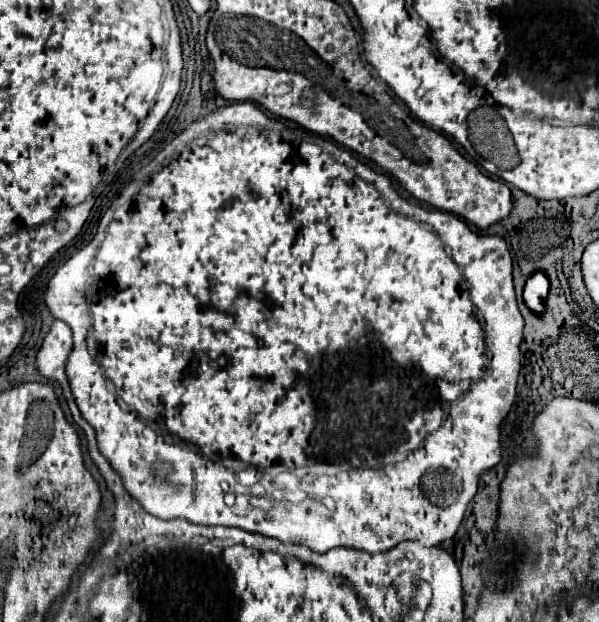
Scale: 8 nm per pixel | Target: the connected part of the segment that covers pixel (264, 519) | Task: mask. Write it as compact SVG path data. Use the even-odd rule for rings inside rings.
M233 103L233 105L227 105L227 107L223 107L223 109L219 109L219 111L215 111L215 113L211 113L211 115L207 115L207 117L203 117L203 119L199 119L199 121L195 121L195 123L193 123L193 125L191 125L191 127L189 127L189 129L187 129L187 131L182 131L182 132L181 132L181 135L179 135L179 137L175 137L175 141L171 141L171 143L169 143L169 145L167 145L167 146L166 146L166 147L165 147L165 148L164 148L164 149L163 149L163 150L161 150L161 151L160 151L160 152L159 152L159 153L158 153L158 155L157 155L157 157L155 157L155 159L153 159L153 161L151 161L151 163L149 163L149 165L147 165L147 166L145 166L145 167L143 167L143 168L142 168L142 169L141 169L141 170L139 170L139 171L138 171L138 172L137 172L137 173L135 173L135 174L134 174L134 175L133 175L133 177L132 177L132 178L131 178L131 179L130 179L130 180L129 180L129 182L128 182L128 183L127 183L127 184L126 184L126 185L125 185L125 186L124 186L124 188L123 188L123 189L122 189L122 190L121 190L121 191L120 191L120 194L119 194L119 196L118 196L118 197L117 197L117 198L119 198L119 199L117 199L117 201L113 201L113 205L111 205L111 206L110 206L110 207L109 207L109 209L107 209L107 211L106 211L106 212L105 212L105 214L104 214L104 215L103 215L103 217L102 217L102 218L101 218L101 219L100 219L100 222L99 222L99 225L98 225L98 226L99 226L99 227L98 227L98 229L97 229L97 230L98 230L98 231L97 231L97 232L96 232L96 234L95 234L95 236L94 236L94 237L93 237L93 239L92 239L92 240L91 240L91 242L90 242L90 243L89 243L89 244L87 244L87 245L86 245L86 246L85 246L85 247L84 247L84 248L82 248L82 249L81 249L81 250L79 250L79 251L78 251L78 252L77 252L77 253L75 253L75 255L73 255L73 257L71 257L71 259L69 259L69 261L67 261L67 263L64 263L64 264L63 264L63 265L61 265L61 266L59 266L59 268L58 268L58 269L57 269L57 273L55 273L55 275L53 275L53 279L51 279L51 281L49 281L49 287L47 287L47 293L45 293L45 303L47 303L47 307L49 307L49 311L51 311L51 315L53 315L53 317L55 317L55 319L61 319L61 321L65 321L65 323L67 323L67 325L69 325L69 327L71 327L71 329L73 329L73 351L71 351L71 357L69 357L69 361L67 361L67 375L69 375L69 381L71 381L71 391L73 391L73 395L75 395L75 401L77 401L77 405L79 405L79 411L81 411L81 413L83 413L83 417L85 417L85 419L87 419L87 421L89 421L89 423L91 423L91 425L93 425L93 427L95 427L95 431L97 431L97 441L99 441L99 449L101 449L101 453L103 453L103 455L105 455L105 457L107 457L107 459L109 459L109 461L111 461L111 465L115 465L115 469L117 469L117 473L119 473L119 475L121 475L121 479L123 479L123 483L125 483L125 489L127 489L127 491L129 491L129 493L131 493L131 495L133 495L133 497L135 497L135 499L137 499L137 501L139 501L139 503L141 503L141 505L143 505L143 507L145 507L145 509L147 509L147 511L149 511L149 513L151 513L151 515L155 515L155 517L159 517L159 519L187 519L187 521L191 521L191 523L195 523L195 525L207 525L207 527L213 527L213 525L227 525L227 527L239 527L239 529L245 529L245 531L251 531L251 533L261 533L261 535L267 535L267 537L275 537L275 539L279 539L279 541L285 541L285 543L293 543L293 541L299 541L299 543L305 543L305 545L307 545L307 547L311 547L311 549L313 549L313 551L319 551L319 553L325 553L325 551L329 551L329 549L333 549L333 547L353 547L353 549L361 549L361 551L367 551L367 553L379 553L379 551L387 551L387 549L391 549L391 547L395 547L395 545L397 545L397 543L401 543L401 541L405 541L405 539L417 539L417 541L423 541L423 543L431 543L431 545L437 545L437 543L441 543L441 541L445 541L445 539L451 539L451 537L453 537L453 535L455 535L455 531L457 531L457 527L459 527L459 523L461 523L461 519L463 519L463 515L465 515L465 509L467 509L467 505L469 505L469 501L471 501L471 499L473 499L473 497L475 497L475 493L477 493L477 485L479 485L479 477L481 477L481 473L485 473L485 471L487 471L487 469L491 469L491 467L495 467L495 465L497 465L497 463L499 463L499 459L501 459L501 443L499 443L499 425L501 425L501 421L503 421L503 419L505 419L505 417L507 417L507 413L509 413L509 409L511 409L511 405L513 405L513 401L515 401L515 385L517 385L517 375L519 375L519 357L521 357L521 351L519 351L519 343L521 343L521 339L523 339L523 335L521 335L521 331L523 331L523 317L521 317L521 313L519 313L519 309L517 309L517 299L515 299L515 291L513 291L513 277L511 277L511 269L513 269L513 263L511 263L511 255L509 255L509 249L507 249L507 243L505 243L505 239L503 239L503 237L497 237L497 235L483 235L483 233L475 233L475 231L471 231L471 229L469 229L469 227L467 227L467 225L465 225L465 223L463 223L463 221L461 221L461 219L459 219L459 217L457 217L457 215L451 215L451 213L443 213L443 211L437 211L437 209L425 209L425 207L423 207L423 205L417 205L417 203L409 203L409 201L405 201L405 199L401 199L401 195L399 195L399 193L397 193L397 191L395 191L395 189L391 189L391 187L383 187L383 197L379 197L379 193L375 193L375 185L373 185L373 181L383 181L383 183L391 183L391 179L389 179L389 177L387 177L387 175L377 175L377 173L375 173L375 171L371 171L371 169L369 169L369 167L365 167L365 165L363 165L363 163L359 163L359 161L357 161L357 159L355 159L355 157L353 157L353 161L343 161L343 163L341 163L341 161L339 161L339 159L335 159L335 155L333 155L333 153L331 153L331 151L329 151L329 149L331 149L331 147L333 147L333 145L331 145L331 143L329 143L329 145L327 145L327 143L329 143L329 141L327 141L327 139L323 139L323 137L319 137L319 135L315 135L315 133L309 133L309 131L305 131L305 129L303 129L303 127L297 127L297 125L287 125L287 123L283 123L283 121L277 121L277 119L271 119L271 117L265 117L265 113L263 113L263 111L261 111L261 109L257 109L257 107L255 107L255 105L253 105L253 103ZM223 115L235 115L235 117L233 117L233 119L227 119L227 121L223 121ZM469 285L471 285L471 295L473 295L473 293L475 293L475 305L471 305L471 297L469 297ZM475 307L477 307L477 309L479 309L479 311L481 311L481 313L483 313L483 319L485 319L485 341L487 341L487 349L485 349L485 343L483 343L483 321L481 321L481 315L479 315L479 311L477 311L477 309L475 309ZM89 329L95 329L95 339L97 339L97 353L95 353L95 355L97 355L97 357L99 357L99 361L97 361L97 359L95 359L95 357L93 357L93 355L91 355L91 353L89 353L89 349L87 349L87 333L89 333ZM107 381L111 381L111 383L113 383L113 391L109 391L109 387L107 387ZM431 409L443 409L443 413L445 413L445 421L443 421L443 423L441 423L441 425L439 425L439 427L437 427L437 429L438 429L438 430L437 430L437 431L435 431L435 432L433 432L433 433L432 433L432 434L430 434L430 435L429 435L429 436L428 436L428 437L427 437L427 438L426 438L426 440L425 440L425 443L423 443L423 439L425 439L425 433L419 433L419 431L417 431L417 427L413 427L413 417L415 417L415 415L417 415L417 411L431 411ZM247 465L253 465L253 467L263 467L263 469L267 469L267 467L271 467L271 465L287 465L287 467L297 467L297 468L296 468L296 469L293 469L293 470L291 470L291 468L287 468L287 467L286 467L286 468L284 468L284 470L283 470L283 471L281 471L281 472L280 472L280 473L281 473L281 477L288 477L288 478L289 478L289 488L287 488L287 489L319 489L319 499L305 499L305 501L303 501L303 503L299 503L299 505L291 505L291 509L287 509L287 505L285 505L285 503L277 503L277 505L275 505L275 507L273 507L273 509L269 509L269 511L263 511L263 509L259 509L259 507L249 507L249 495L247 495L247 493L239 493L239 495L237 495L237 499L235 499L235 505L233 505L233 507L225 507L225 501L223 501L223 489L221 489L221 481L223 481L223 479L233 479L233 481L235 481L235 483L237 483L237 479L235 479L235 475L233 475L233 473L239 473L239 469L247 469Z

